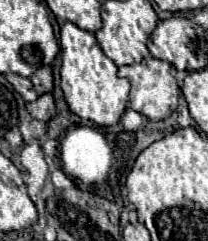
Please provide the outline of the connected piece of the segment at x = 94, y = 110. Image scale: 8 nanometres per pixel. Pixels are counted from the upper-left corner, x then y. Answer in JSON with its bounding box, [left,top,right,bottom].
[60,21,130,125]

